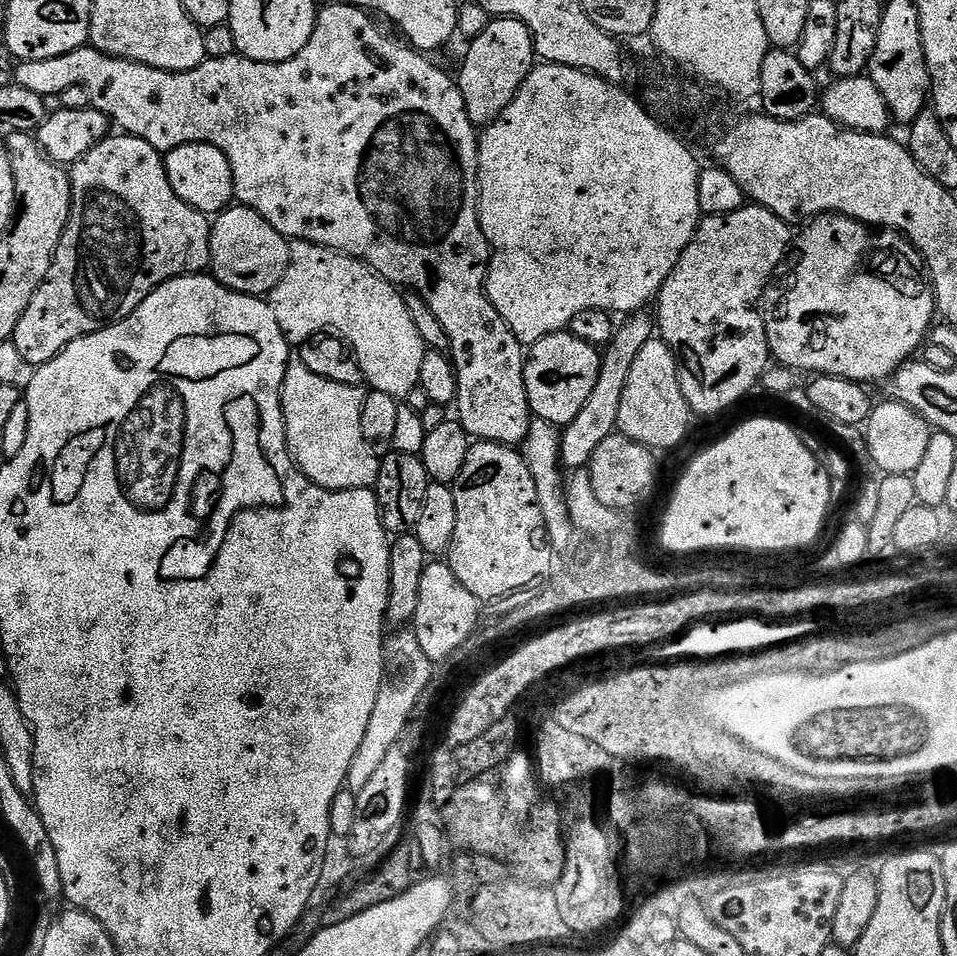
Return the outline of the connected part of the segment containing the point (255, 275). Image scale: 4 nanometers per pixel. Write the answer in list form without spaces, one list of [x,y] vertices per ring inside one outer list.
[[[229,206],[211,221],[211,275],[222,286],[247,296],[267,297],[282,282],[292,261],[292,246],[287,236],[278,234],[262,214],[253,208]]]

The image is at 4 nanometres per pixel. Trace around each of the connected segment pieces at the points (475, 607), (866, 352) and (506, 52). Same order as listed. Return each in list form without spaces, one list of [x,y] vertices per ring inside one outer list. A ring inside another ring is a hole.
[[[431,561],[423,570],[418,610],[415,611],[412,623],[412,631],[418,638],[423,653],[434,664],[447,659],[478,628],[480,608],[480,601],[462,586],[445,561]]]
[[[821,214],[809,224],[801,236],[795,237],[784,263],[764,289],[762,311],[769,353],[797,373],[841,376],[865,386],[871,385],[871,380],[887,381],[921,351],[933,327],[932,319],[938,316],[924,257],[903,235],[891,230],[877,234],[850,216]]]
[[[492,18],[467,46],[458,83],[466,102],[466,114],[477,126],[492,124],[510,106],[519,88],[537,63],[532,32],[520,20]]]

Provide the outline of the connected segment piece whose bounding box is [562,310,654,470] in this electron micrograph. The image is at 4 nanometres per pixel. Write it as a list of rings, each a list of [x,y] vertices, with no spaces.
[[[638,311],[625,320],[628,321],[617,327],[612,343],[603,349],[598,382],[594,382],[594,390],[590,390],[586,406],[578,410],[578,418],[563,425],[562,464],[565,469],[588,466],[594,458],[594,450],[598,450],[598,446],[602,446],[602,442],[606,442],[606,438],[610,438],[617,431],[618,406],[622,406],[622,394],[626,390],[626,381],[630,379],[630,370],[634,367],[634,361],[638,359],[642,346],[646,346],[646,342],[654,338],[654,320],[647,311]]]

